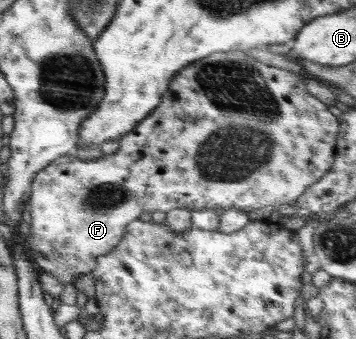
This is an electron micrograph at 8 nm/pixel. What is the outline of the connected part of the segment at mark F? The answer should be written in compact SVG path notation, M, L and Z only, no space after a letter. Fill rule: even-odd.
M233 49L227 51L227 54L213 53L201 61L191 63L175 74L167 93L163 94L161 98L161 103L144 120L137 123L130 132L121 137L119 149L115 153L93 160L81 160L70 153L56 158L35 174L27 204L29 212L31 212L31 229L29 238L24 242L29 259L40 271L55 276L63 285L74 283L81 274L90 273L95 268L97 257L111 252L115 246L119 245L119 240L123 238L125 229L131 221L144 218L147 212L151 214L155 210L161 210L168 213L177 208L187 208L191 211L203 208L222 208L223 210L235 208L250 211L267 206L289 206L304 194L307 187L315 184L327 173L334 163L340 128L339 118L335 117L321 100L317 100L315 96L309 94L306 85L303 84L305 78L301 78L301 75L297 76L293 72L257 62L255 58L251 58L251 55L247 55L245 52Z

